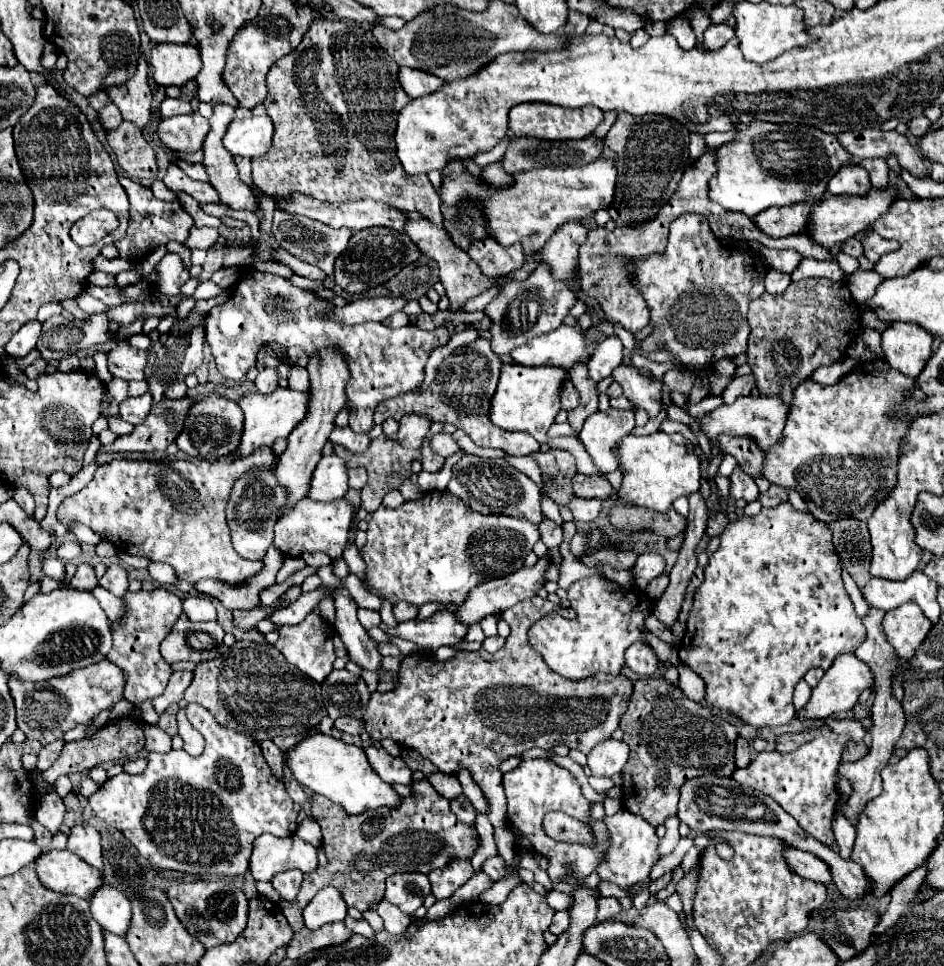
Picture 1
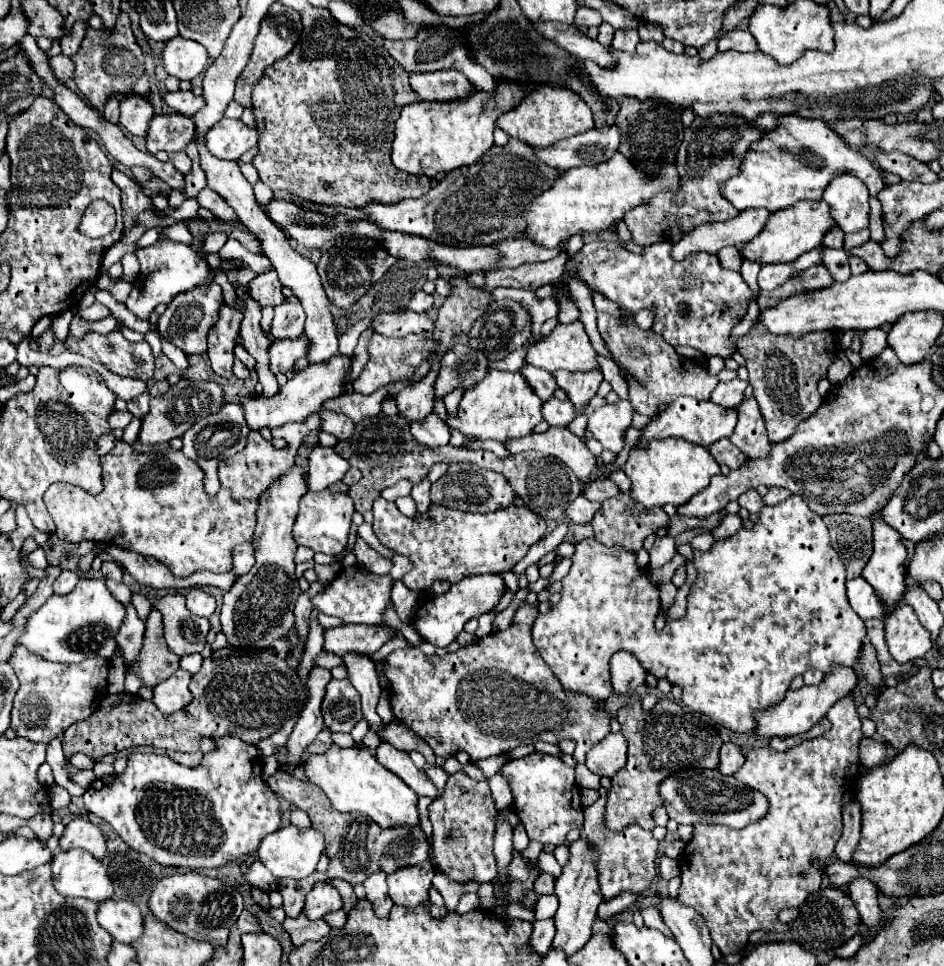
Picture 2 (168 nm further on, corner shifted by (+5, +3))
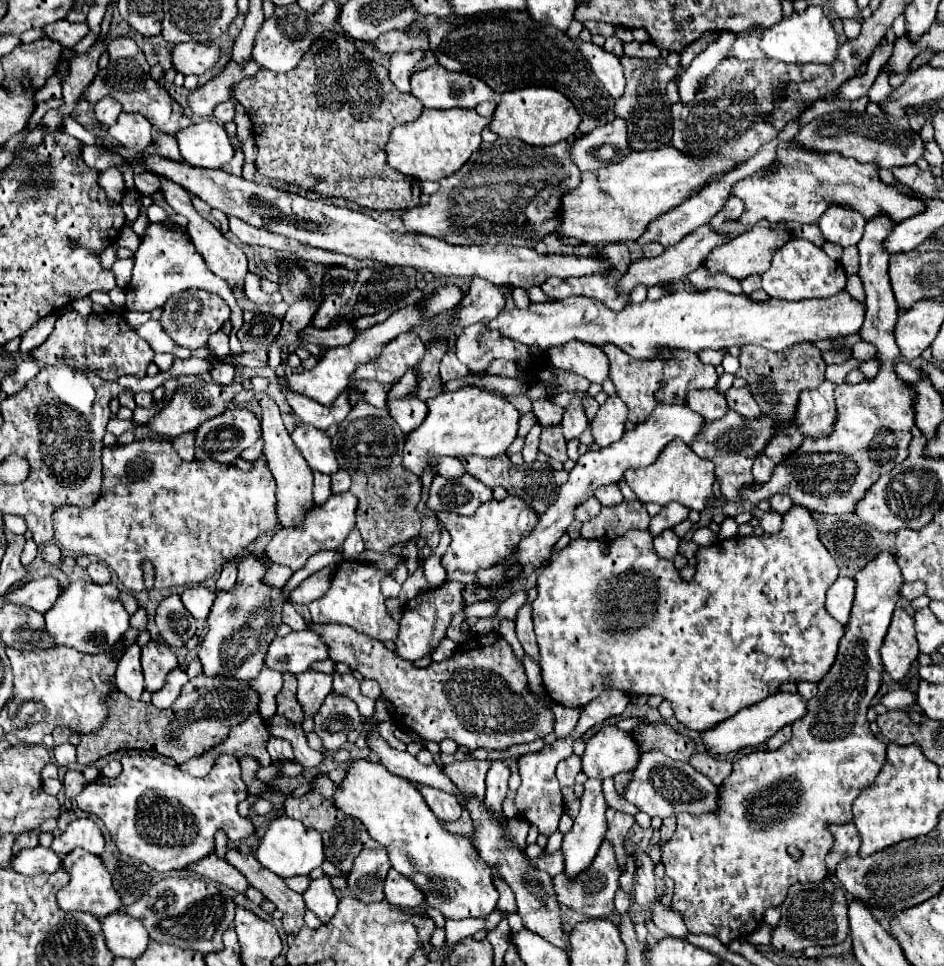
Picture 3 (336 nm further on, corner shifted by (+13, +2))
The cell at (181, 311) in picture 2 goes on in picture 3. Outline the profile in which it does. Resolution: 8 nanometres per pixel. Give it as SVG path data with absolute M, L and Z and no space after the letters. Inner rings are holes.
M188 290L188 292L178 292L176 296L172 296L168 300L168 304L164 306L164 314L160 318L162 328L166 328L166 332L170 334L170 338L174 338L178 344L184 344L190 350L198 350L206 344L208 336L218 332L222 328L222 324L226 324L230 320L230 308L228 304L210 292L204 290Z

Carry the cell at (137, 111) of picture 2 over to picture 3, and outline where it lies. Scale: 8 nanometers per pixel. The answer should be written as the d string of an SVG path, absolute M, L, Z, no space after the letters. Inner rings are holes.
M122 112L118 122L108 128L108 134L132 152L144 152L152 144L152 124L140 114Z

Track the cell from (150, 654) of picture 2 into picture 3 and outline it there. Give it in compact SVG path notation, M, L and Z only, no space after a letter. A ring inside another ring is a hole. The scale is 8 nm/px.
M150 640L142 648L142 668L144 668L144 682L146 682L148 692L160 690L164 686L166 674L176 666L178 666L178 660L170 646L158 648L158 644Z

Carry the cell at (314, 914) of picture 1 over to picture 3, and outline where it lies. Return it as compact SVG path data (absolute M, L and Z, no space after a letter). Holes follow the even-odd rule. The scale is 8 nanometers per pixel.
M322 876L310 882L308 890L304 892L306 906L320 918L320 922L330 922L338 910L338 898L330 884L330 876Z

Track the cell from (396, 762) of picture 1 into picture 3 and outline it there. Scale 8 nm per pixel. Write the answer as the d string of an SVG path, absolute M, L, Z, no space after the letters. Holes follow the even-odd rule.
M418 786L426 804L430 806L430 810L444 822L456 822L462 816L462 806L456 800L456 796L430 788L430 786Z

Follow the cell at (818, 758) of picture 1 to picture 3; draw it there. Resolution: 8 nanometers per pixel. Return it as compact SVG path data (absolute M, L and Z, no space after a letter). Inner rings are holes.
M882 552L878 554L876 560L872 560L870 564L866 564L856 576L856 598L854 598L854 604L852 604L852 612L850 612L850 620L846 624L846 632L844 632L844 640L840 640L840 646L838 646L838 656L832 664L832 668L828 670L828 674L824 676L824 680L818 682L818 694L816 698L812 698L806 706L806 714L804 718L796 720L792 724L792 738L780 746L778 750L756 750L756 752L750 752L746 756L742 756L738 762L734 762L734 770L732 774L722 782L720 786L720 812L716 814L700 814L700 816L692 816L692 814L680 814L676 816L678 820L678 826L676 826L676 832L672 834L670 840L660 840L658 846L662 850L662 858L660 858L660 864L664 866L666 870L666 876L670 876L674 880L674 894L672 894L672 910L680 912L684 916L684 922L686 922L686 928L688 932L692 934L710 934L710 936L716 936L722 944L728 944L736 938L742 938L742 936L748 936L750 932L754 932L760 924L762 924L762 916L766 912L768 906L780 906L786 898L786 892L792 884L796 882L820 882L824 880L824 858L826 854L832 850L832 832L828 830L828 824L848 824L852 822L852 802L856 800L856 796L860 794L862 788L868 788L874 778L880 774L882 766L886 764L886 744L880 742L872 732L870 732L870 724L866 720L866 712L870 708L870 702L874 700L880 684L882 684L882 674L884 674L884 666L882 666L882 658L880 658L880 648L882 648L882 640L886 636L886 630L890 626L890 618L892 618L892 612L896 608L896 602L900 598L900 584L904 582L904 578L900 576L900 568L896 566L896 560L892 554L888 552ZM788 846L796 846L800 852L802 852L802 858L800 860L794 860L790 854L788 854Z

